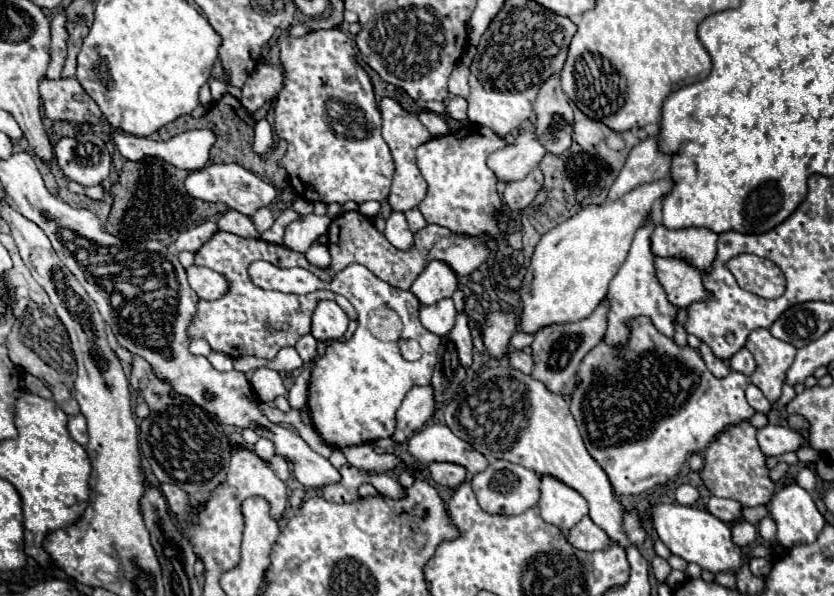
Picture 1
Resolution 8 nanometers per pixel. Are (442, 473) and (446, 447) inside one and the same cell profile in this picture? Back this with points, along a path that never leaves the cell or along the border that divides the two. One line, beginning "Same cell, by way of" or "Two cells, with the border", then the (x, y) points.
Two cells, with the border (428, 466), (433, 462), (450, 462), (453, 464), (459, 464), (459, 466), (463, 466), (463, 468), (467, 469), (469, 476)

